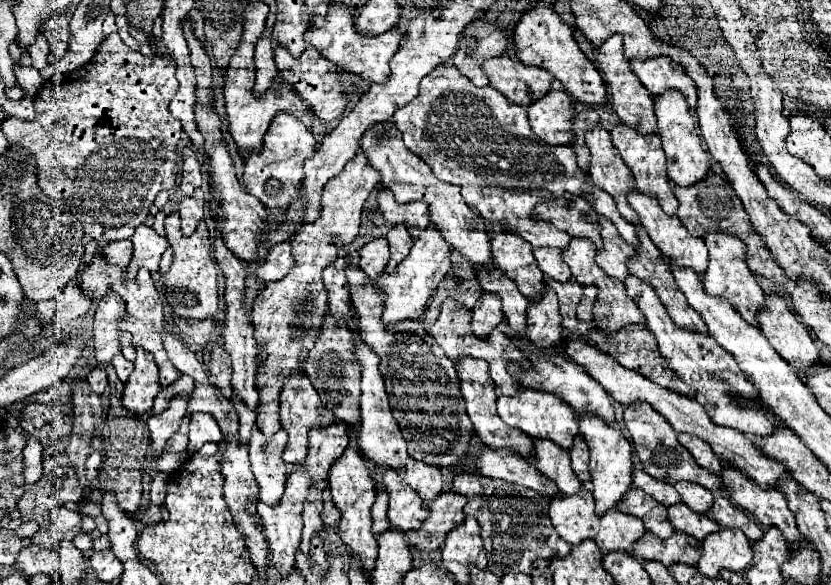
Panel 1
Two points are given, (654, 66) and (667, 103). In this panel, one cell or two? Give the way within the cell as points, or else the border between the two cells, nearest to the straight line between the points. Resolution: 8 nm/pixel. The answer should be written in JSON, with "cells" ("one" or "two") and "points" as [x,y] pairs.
{"cells":"two","points":[[654,96],[661,96],[668,90],[677,90],[685,97],[689,104],[690,112],[694,114]]}

